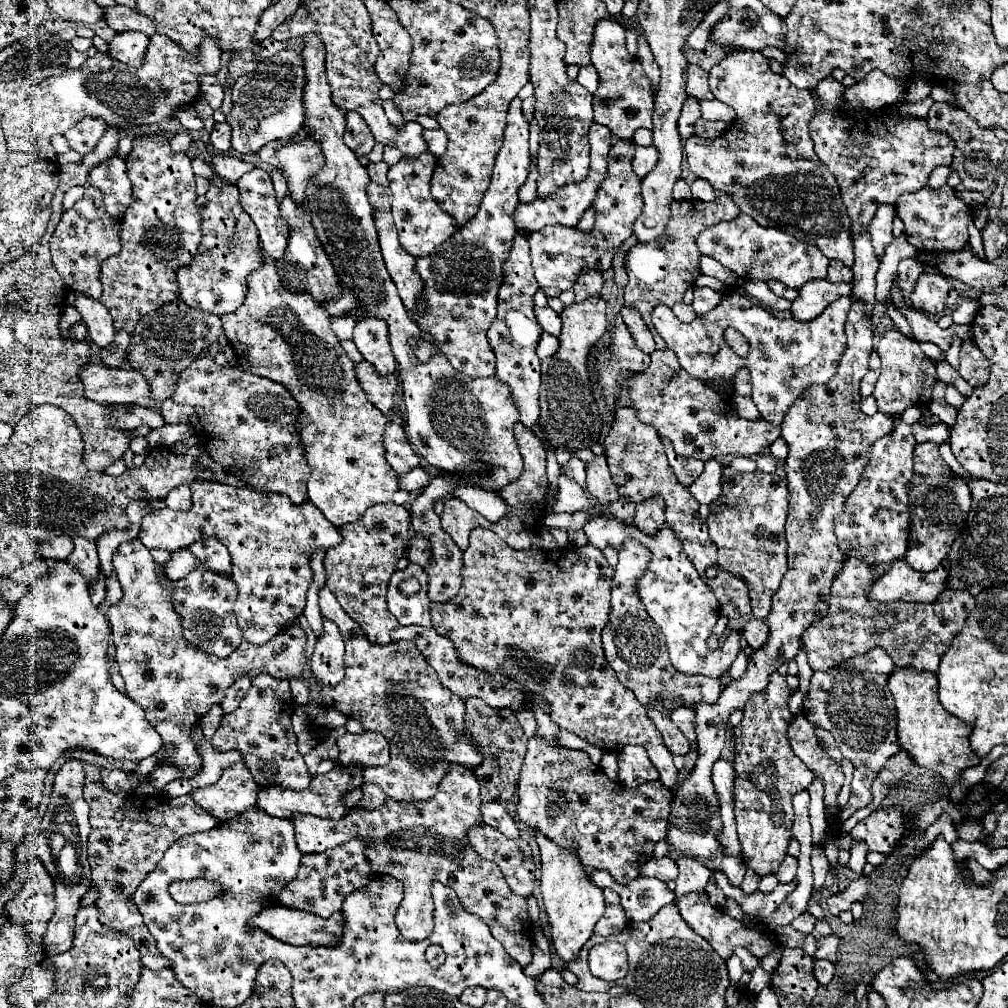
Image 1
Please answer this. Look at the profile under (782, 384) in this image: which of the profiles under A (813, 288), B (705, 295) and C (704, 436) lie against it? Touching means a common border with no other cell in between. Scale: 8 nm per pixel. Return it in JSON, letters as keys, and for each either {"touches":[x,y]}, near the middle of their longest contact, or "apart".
{"A":{"touches":[821,312]},"B":{"touches":[713,308]},"C":{"touches":[683,367]}}

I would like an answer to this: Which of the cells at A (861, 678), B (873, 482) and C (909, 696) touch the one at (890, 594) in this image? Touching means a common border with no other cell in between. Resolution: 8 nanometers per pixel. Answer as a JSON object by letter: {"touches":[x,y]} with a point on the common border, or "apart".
{"A":"apart","B":{"touches":[892,561]},"C":"apart"}

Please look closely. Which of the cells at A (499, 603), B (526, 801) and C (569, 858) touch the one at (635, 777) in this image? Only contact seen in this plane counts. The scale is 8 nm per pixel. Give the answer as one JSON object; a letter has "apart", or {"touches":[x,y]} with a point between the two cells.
{"A":{"touches":[647,755]},"B":{"touches":[639,785]},"C":"apart"}

